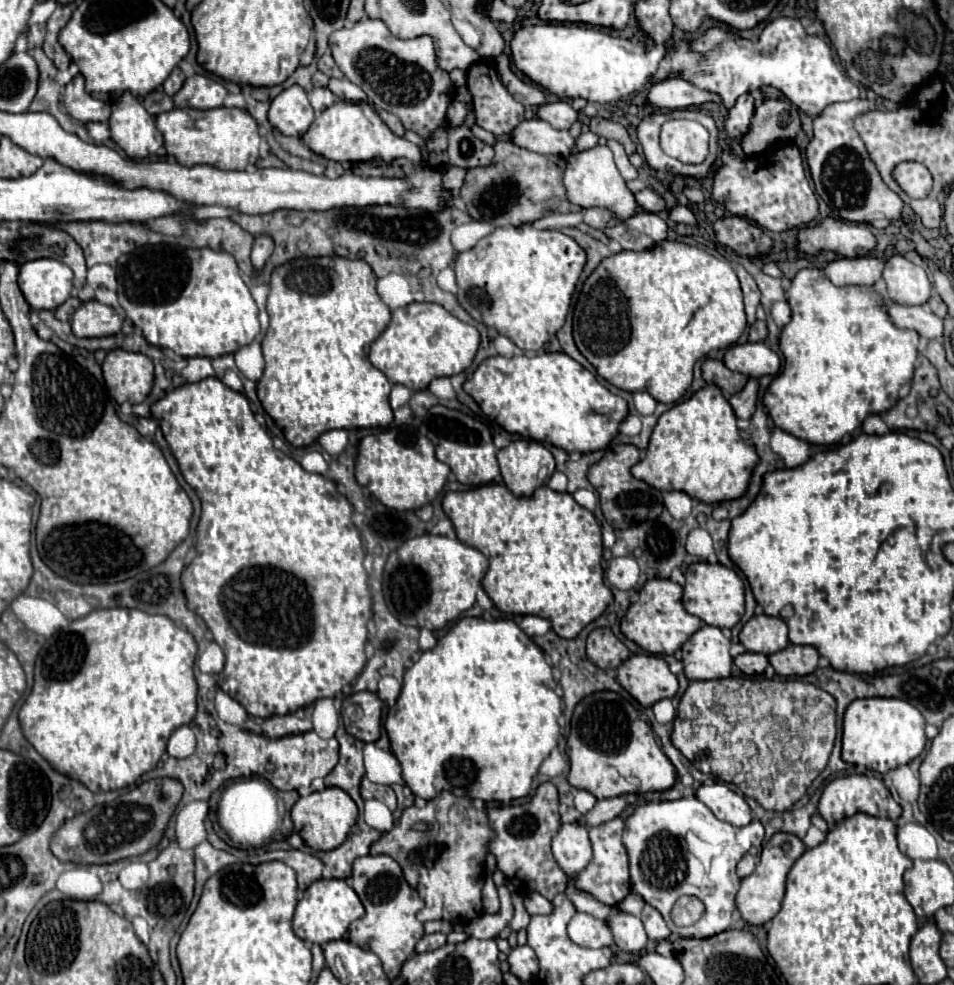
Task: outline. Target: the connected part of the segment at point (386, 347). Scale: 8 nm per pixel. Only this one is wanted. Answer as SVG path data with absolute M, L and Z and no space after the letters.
M412 302L392 312L390 324L372 342L368 356L392 384L402 384L410 390L424 390L434 378L454 376L466 370L472 364L478 344L478 330L452 316L440 304Z

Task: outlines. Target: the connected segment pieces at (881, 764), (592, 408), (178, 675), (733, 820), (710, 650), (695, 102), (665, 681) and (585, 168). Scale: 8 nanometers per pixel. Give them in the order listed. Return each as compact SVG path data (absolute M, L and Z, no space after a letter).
M862 698L854 700L842 722L842 760L862 764L870 770L886 774L900 764L912 762L926 746L924 716L906 700L898 698Z
M564 352L486 358L464 382L464 392L506 432L552 444L566 452L594 452L606 448L628 414L624 398L604 388L594 374Z
M132 608L94 610L88 616L70 622L68 628L56 632L42 646L42 650L40 650L40 654L36 658L32 692L30 692L30 696L26 698L26 702L22 704L22 708L18 712L22 734L36 748L36 752L52 764L54 770L58 770L60 774L64 774L64 776L68 776L72 780L82 782L92 792L106 792L106 790L118 790L118 788L132 786L142 774L156 768L162 754L166 752L166 742L168 742L172 730L176 730L176 726L190 724L194 714L196 714L196 678L194 678L196 652L198 652L198 646L194 642L194 636L188 630L174 624L168 616L146 614L142 610L132 610Z
M710 782L702 784L696 790L696 796L700 802L704 802L718 820L730 822L734 826L746 826L752 820L752 812L738 792L728 788L722 782Z
M704 626L682 646L682 664L688 680L728 678L732 668L730 640L716 626Z
M668 78L664 82L656 82L648 92L648 102L656 108L664 110L678 110L678 108L690 108L700 106L706 102L720 104L722 98L718 94L706 92L696 88L684 78Z
M631 655L618 666L620 686L632 694L642 706L652 706L662 698L672 698L678 692L678 680L660 655Z
M596 146L592 150L584 150L578 154L572 154L566 160L566 170L564 170L564 188L566 188L566 198L580 206L580 208L608 208L614 212L620 220L630 218L636 212L636 200L634 194L626 188L624 178L620 176L612 152L608 146Z

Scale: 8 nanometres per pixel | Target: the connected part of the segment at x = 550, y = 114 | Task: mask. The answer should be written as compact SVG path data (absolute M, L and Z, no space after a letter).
M564 100L554 104L542 104L538 108L538 118L550 122L554 128L570 128L578 120L578 112Z

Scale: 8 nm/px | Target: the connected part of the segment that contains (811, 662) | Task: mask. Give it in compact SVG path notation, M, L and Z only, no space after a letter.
M786 646L770 656L770 664L780 676L806 676L816 670L818 652L814 646Z

